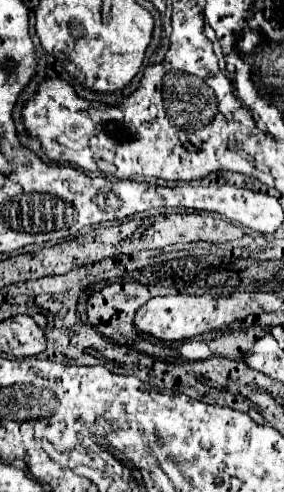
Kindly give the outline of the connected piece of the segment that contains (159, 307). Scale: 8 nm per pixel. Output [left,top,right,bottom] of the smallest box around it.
[134,294,266,340]

